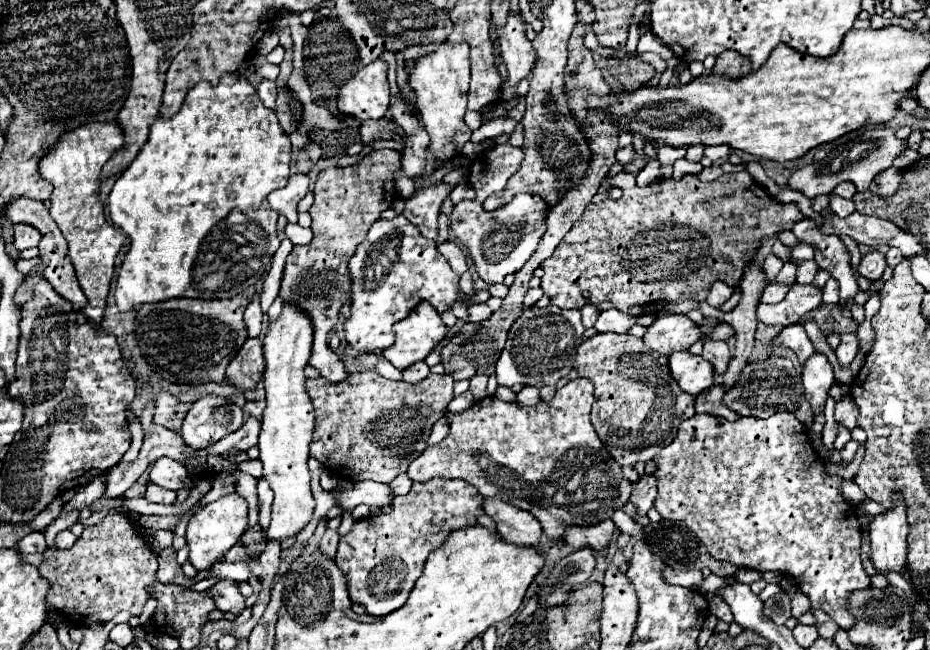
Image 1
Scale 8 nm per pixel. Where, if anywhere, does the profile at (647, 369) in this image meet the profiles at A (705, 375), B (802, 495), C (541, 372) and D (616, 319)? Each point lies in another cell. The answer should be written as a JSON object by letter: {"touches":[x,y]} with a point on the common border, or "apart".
{"A":{"touches":[676,381]},"B":{"touches":[675,436]},"C":{"touches":[575,354]},"D":{"touches":[612,332]}}

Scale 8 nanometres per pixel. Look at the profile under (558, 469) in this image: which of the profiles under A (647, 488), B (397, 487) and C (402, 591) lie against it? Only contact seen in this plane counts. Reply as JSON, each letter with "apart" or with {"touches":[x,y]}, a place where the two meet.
{"A":{"touches":[630,493]},"B":{"touches":[409,477]},"C":{"touches":[454,478]}}

